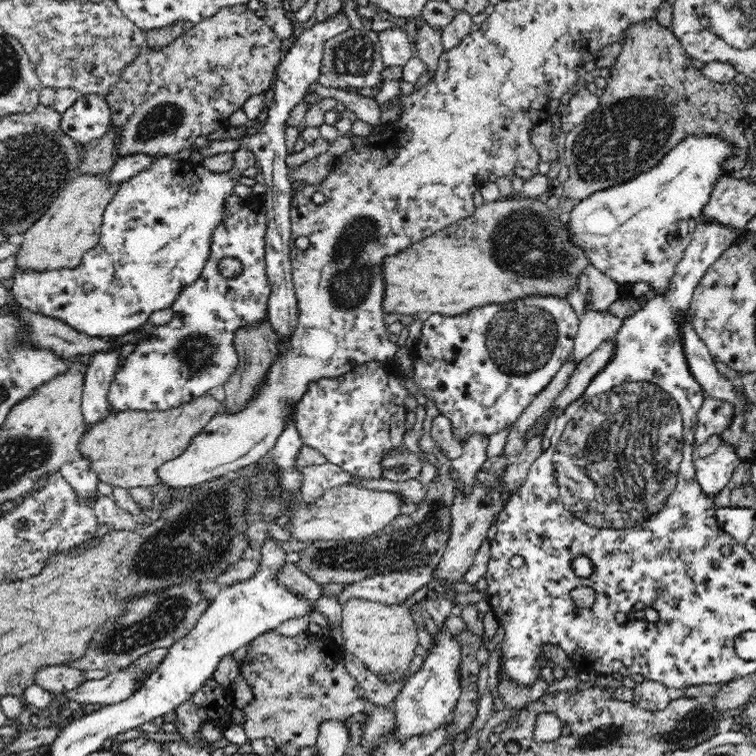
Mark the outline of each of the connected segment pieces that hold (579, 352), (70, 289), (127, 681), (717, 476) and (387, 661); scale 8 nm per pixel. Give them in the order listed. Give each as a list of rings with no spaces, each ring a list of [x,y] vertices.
[[[588,310],[580,320],[574,340],[573,353],[570,360],[580,362],[604,341],[612,341],[622,326],[623,319],[612,315],[607,310]]]
[[[236,149],[233,153],[234,164],[227,173],[213,173],[212,170],[205,168],[203,164],[197,164],[189,159],[184,161],[176,161],[176,158],[156,157],[141,173],[129,178],[126,182],[120,183],[118,192],[114,194],[114,198],[110,201],[103,212],[103,221],[100,227],[99,241],[95,247],[87,250],[82,257],[81,263],[72,269],[62,268],[60,270],[16,270],[13,274],[12,294],[20,307],[31,310],[33,313],[40,313],[44,316],[58,318],[64,321],[70,327],[76,329],[78,332],[88,334],[96,337],[116,337],[125,335],[130,331],[137,330],[140,326],[147,323],[148,318],[152,316],[152,312],[156,310],[164,310],[164,308],[171,308],[172,303],[178,298],[178,294],[190,286],[192,282],[196,282],[200,278],[206,262],[210,256],[210,244],[212,244],[212,234],[215,228],[224,223],[226,216],[226,198],[233,194],[233,187],[238,185],[238,178],[240,174],[250,168],[250,166],[257,166],[256,155],[248,149]]]
[[[157,648],[124,669],[115,669],[102,680],[85,680],[75,689],[63,693],[65,698],[82,704],[98,704],[102,707],[122,702],[143,685],[143,682],[156,672],[157,666],[169,649]]]
[[[721,441],[718,448],[709,456],[696,460],[696,480],[709,497],[718,494],[732,478],[732,474],[743,461],[739,459],[736,449]]]
[[[351,598],[342,605],[341,629],[342,651],[359,658],[367,670],[388,682],[402,680],[423,643],[417,639],[416,622],[413,621],[411,612],[402,604],[380,604]]]

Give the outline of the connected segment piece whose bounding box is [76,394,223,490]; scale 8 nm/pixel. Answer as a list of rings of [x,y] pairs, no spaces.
[[[205,395],[171,410],[156,411],[113,411],[102,421],[96,423],[82,436],[77,448],[77,455],[90,459],[90,468],[96,473],[100,482],[106,482],[111,486],[120,488],[136,488],[136,486],[156,486],[160,483],[158,469],[162,464],[178,458],[188,448],[191,441],[198,436],[198,432],[204,430],[204,426],[212,420],[214,414],[222,410],[223,403],[218,402],[212,396]]]

